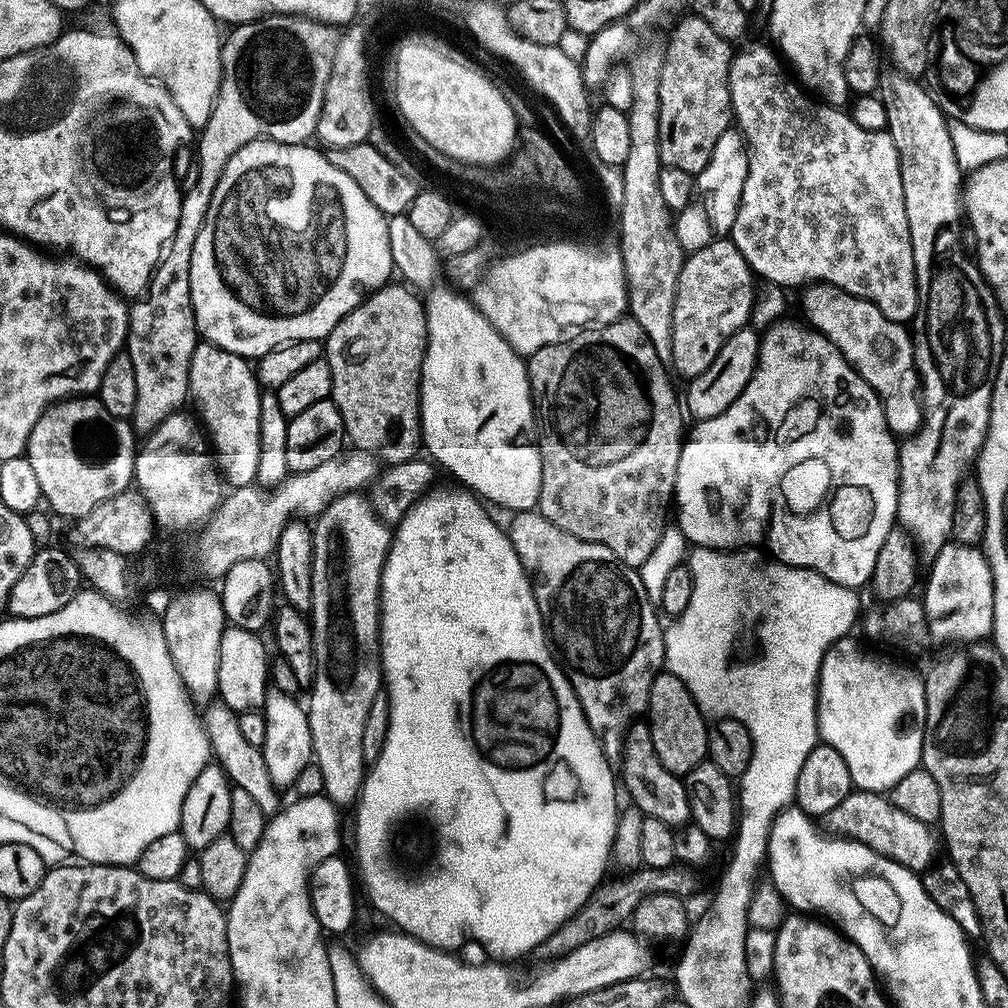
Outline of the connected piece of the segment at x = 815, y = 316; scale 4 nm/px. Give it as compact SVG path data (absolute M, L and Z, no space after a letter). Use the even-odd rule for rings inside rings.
M823 282L809 283L804 290L803 319L834 342L856 373L880 395L889 430L900 438L911 436L921 426L922 405L918 399L918 375L913 368L909 329L903 323L886 318L886 314L863 295L851 296Z

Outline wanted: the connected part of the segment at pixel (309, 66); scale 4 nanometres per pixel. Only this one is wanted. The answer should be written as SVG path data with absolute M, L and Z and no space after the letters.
M266 16L252 20L231 29L223 41L223 76L220 90L208 122L199 133L200 156L198 156L198 178L183 193L180 201L180 217L172 239L166 245L166 251L160 257L160 263L150 281L143 298L131 305L128 313L128 339L126 351L130 362L134 362L134 382L138 382L138 398L136 411L130 417L130 423L137 433L147 434L157 428L167 418L179 413L180 408L190 396L188 387L188 371L192 355L198 343L196 319L190 298L190 254L194 254L194 242L198 238L198 230L202 230L202 222L208 213L210 198L220 181L226 162L242 146L252 140L267 137L277 140L280 144L304 144L316 136L316 124L320 120L320 111L324 105L324 91L332 73L332 59L338 43L337 29L330 24L322 24L318 20L310 20L306 16Z

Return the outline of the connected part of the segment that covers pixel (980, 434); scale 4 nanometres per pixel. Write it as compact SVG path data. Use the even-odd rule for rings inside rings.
M976 384L976 388L955 388L952 392L960 400L956 400L956 408L952 408L952 416L948 416L948 428L944 428L944 448L940 448L936 464L928 468L928 472L932 472L932 476L928 476L928 484L924 484L920 492L908 492L908 496L904 496L904 504L896 501L899 527L907 531L921 557L934 558L940 553L942 546L949 543L956 491L965 475L964 464L979 457L984 446L984 437L988 435L992 413L990 389L980 388L980 384Z

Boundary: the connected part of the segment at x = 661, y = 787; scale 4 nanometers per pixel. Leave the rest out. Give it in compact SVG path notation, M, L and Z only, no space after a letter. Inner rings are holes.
M632 722L628 724L622 736L618 763L620 763L620 768L618 764L618 776L622 781L623 791L624 788L628 791L628 796L632 799L629 801L645 816L653 816L671 826L689 823L690 806L686 798L684 781L670 770L666 770L666 766L662 766L662 762L654 750L654 738L647 723Z

